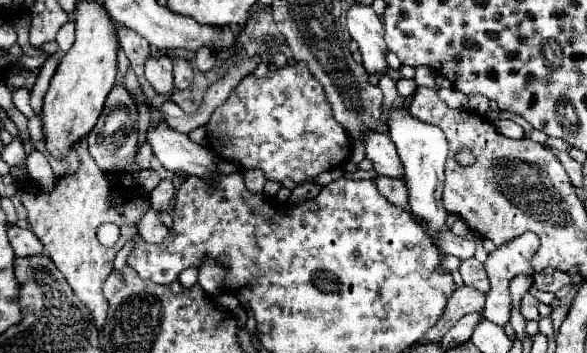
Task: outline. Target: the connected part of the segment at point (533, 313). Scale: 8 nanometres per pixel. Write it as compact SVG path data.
M525 293L523 301L521 301L521 313L525 319L539 321L543 317L549 317L553 313L553 309L551 309L551 305L545 305L539 299L535 299L531 293Z

